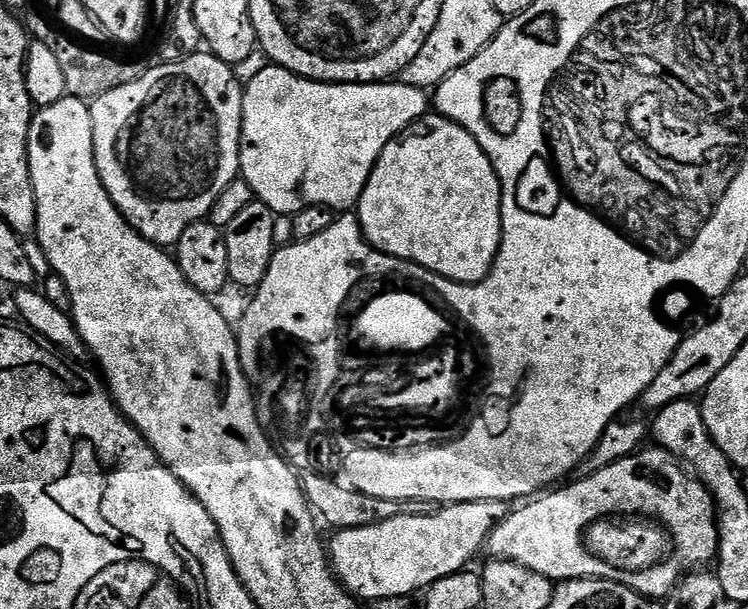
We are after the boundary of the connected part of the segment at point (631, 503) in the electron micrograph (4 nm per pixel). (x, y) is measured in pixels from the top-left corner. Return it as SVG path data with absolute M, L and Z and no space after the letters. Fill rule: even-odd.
M645 447L633 456L614 462L614 466L606 466L606 470L589 472L581 477L581 480L573 479L568 482L573 484L565 483L539 498L529 499L527 503L520 506L525 508L520 508L517 512L516 509L509 511L505 520L488 536L486 552L492 555L489 557L493 561L509 560L518 566L526 566L553 582L580 580L580 568L584 570L584 566L588 566L584 564L584 546L588 546L588 542L596 542L598 550L602 550L608 560L624 568L648 566L664 550L664 556L660 556L660 560L656 560L650 568L680 570L680 576L683 578L690 572L692 548L676 546L674 534L682 534L684 544L692 544L692 536L696 538L698 556L701 556L704 561L711 562L717 559L720 551L720 525L712 495L708 493L708 487L702 481L697 480L691 471L685 470L680 461L664 448ZM662 540L672 544L662 546Z

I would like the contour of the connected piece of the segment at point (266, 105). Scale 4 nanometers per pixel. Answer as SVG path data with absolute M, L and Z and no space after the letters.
M267 66L252 81L247 81L244 89L244 105L242 106L242 134L240 135L240 176L252 188L253 197L265 204L270 211L281 216L295 217L296 213L307 208L331 208L348 210L359 205L360 196L364 193L366 182L386 146L395 136L399 136L416 120L420 120L429 111L430 96L423 88L403 82L377 82L375 84L330 84L319 80L306 80L295 76L290 70Z

